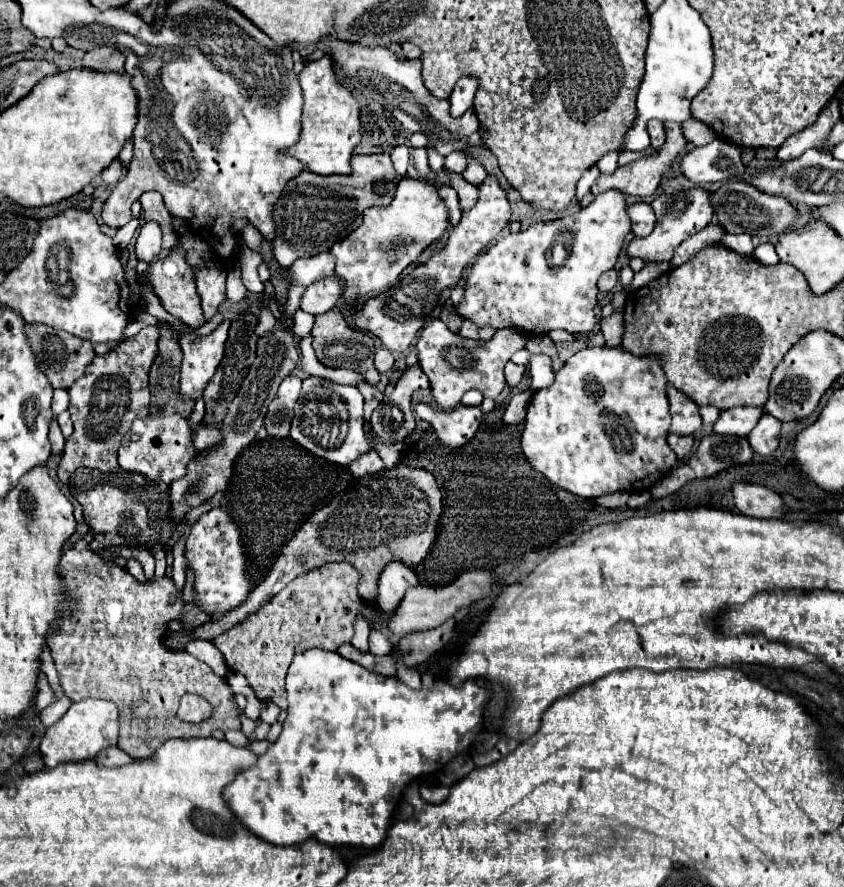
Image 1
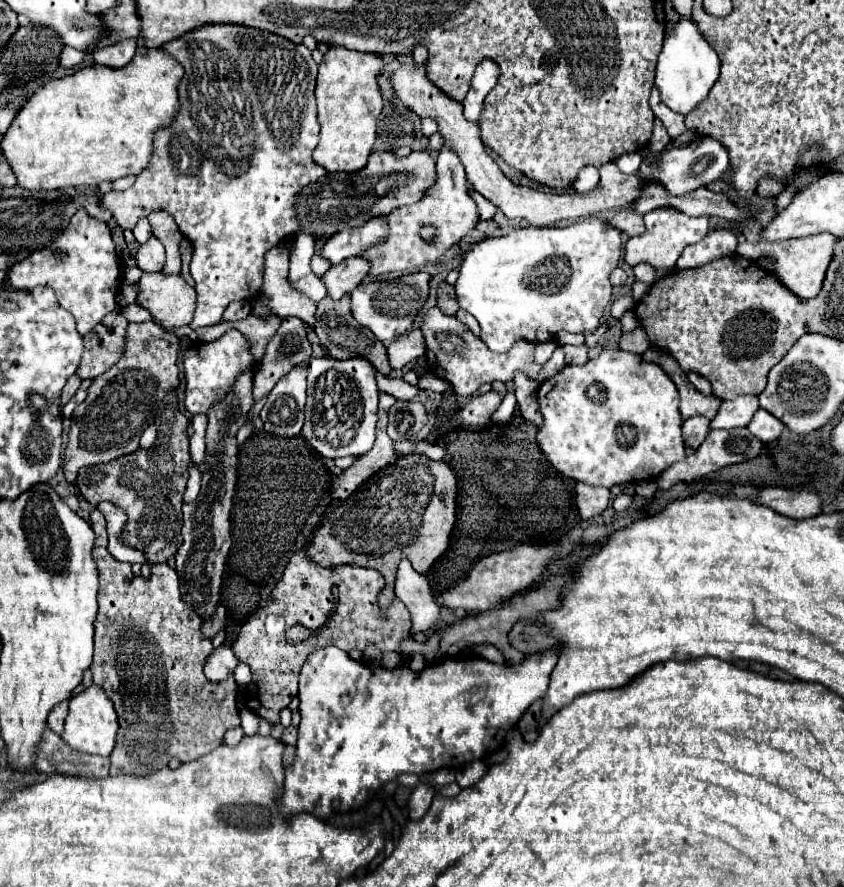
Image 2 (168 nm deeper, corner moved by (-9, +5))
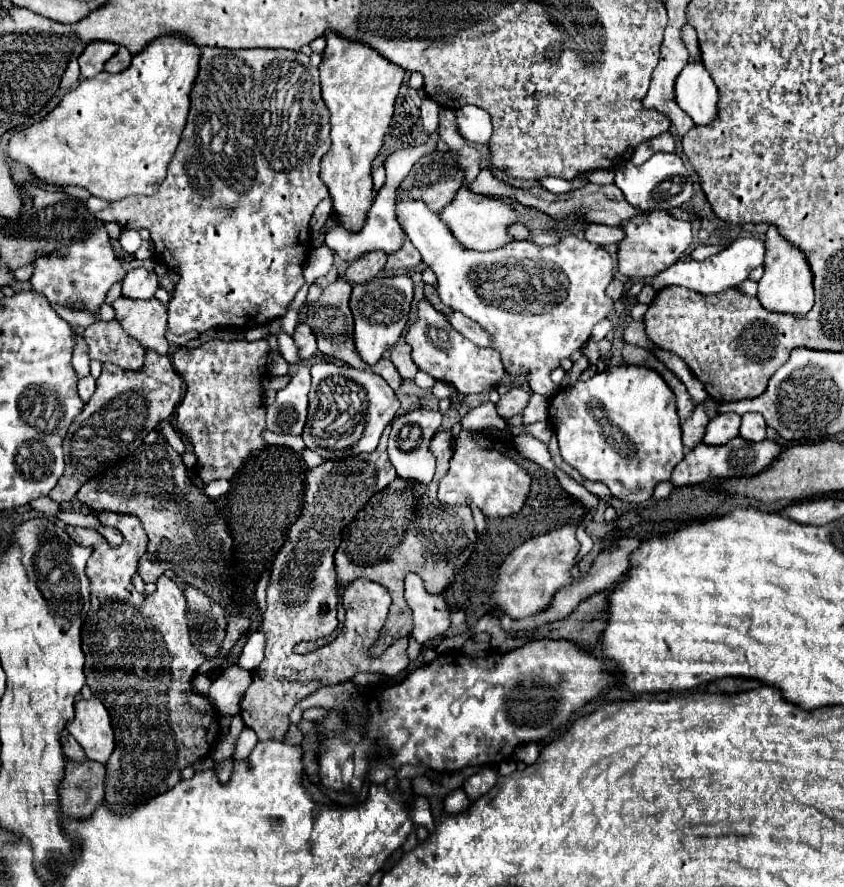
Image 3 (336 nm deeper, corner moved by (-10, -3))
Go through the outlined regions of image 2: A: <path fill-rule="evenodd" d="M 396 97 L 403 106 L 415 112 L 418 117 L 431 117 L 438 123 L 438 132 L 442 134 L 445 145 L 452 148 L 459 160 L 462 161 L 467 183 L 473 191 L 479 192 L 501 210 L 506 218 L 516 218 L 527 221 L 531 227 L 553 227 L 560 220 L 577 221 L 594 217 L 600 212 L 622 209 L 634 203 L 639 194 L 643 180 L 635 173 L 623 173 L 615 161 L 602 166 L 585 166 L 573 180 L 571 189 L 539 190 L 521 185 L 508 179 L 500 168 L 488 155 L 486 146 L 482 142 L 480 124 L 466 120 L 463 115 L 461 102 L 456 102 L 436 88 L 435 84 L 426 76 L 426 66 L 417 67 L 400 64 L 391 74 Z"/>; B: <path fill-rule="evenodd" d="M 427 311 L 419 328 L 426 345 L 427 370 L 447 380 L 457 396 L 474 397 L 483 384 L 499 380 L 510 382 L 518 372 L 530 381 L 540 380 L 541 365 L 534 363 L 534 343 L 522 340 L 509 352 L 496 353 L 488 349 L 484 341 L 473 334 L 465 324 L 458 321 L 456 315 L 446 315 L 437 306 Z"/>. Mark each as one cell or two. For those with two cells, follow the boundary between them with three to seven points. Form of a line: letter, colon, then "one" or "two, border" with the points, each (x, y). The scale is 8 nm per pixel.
A: two, border (599, 167), (598, 172), (600, 176), (595, 187), (587, 191), (578, 191), (571, 188)
B: one

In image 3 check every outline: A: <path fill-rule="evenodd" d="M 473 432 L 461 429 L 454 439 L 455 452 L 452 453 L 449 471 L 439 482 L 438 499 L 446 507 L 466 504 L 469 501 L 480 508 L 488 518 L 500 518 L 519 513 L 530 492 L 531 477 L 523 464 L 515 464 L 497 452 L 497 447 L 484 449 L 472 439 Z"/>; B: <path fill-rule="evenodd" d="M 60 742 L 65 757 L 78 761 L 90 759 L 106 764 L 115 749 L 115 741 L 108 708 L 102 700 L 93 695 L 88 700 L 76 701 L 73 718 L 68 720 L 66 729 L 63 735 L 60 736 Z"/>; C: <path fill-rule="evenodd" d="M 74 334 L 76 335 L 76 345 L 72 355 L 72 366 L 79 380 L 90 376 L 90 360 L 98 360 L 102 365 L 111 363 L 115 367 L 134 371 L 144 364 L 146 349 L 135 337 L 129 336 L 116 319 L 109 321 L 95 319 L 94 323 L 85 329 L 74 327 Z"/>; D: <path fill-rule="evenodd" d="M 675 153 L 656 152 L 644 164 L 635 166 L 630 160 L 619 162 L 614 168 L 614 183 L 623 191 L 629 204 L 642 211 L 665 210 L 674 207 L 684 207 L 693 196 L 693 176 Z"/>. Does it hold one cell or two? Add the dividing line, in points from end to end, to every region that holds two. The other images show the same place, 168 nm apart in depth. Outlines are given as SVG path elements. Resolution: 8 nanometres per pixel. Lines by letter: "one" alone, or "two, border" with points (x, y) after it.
A: one
B: two, border (65, 729), (80, 745), (86, 758)
C: two, border (84, 329), (82, 331), (82, 338), (90, 359)
D: one

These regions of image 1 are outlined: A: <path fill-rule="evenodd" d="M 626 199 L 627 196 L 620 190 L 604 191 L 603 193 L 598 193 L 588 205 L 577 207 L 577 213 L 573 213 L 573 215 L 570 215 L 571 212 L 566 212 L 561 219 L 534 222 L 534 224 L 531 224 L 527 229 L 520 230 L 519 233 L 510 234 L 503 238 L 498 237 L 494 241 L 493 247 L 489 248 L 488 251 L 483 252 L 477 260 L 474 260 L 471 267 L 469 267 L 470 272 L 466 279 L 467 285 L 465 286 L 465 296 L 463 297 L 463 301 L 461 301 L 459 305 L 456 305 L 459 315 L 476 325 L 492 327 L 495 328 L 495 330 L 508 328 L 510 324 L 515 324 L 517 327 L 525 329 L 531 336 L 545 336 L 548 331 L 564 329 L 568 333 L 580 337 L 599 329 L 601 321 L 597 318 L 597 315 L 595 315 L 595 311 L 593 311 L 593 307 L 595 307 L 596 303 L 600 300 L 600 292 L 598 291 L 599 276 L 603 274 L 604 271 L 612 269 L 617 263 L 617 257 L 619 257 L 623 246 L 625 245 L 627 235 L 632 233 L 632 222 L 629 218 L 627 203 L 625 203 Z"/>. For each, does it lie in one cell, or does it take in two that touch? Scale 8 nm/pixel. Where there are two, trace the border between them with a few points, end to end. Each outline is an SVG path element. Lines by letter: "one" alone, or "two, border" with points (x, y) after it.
A: one

